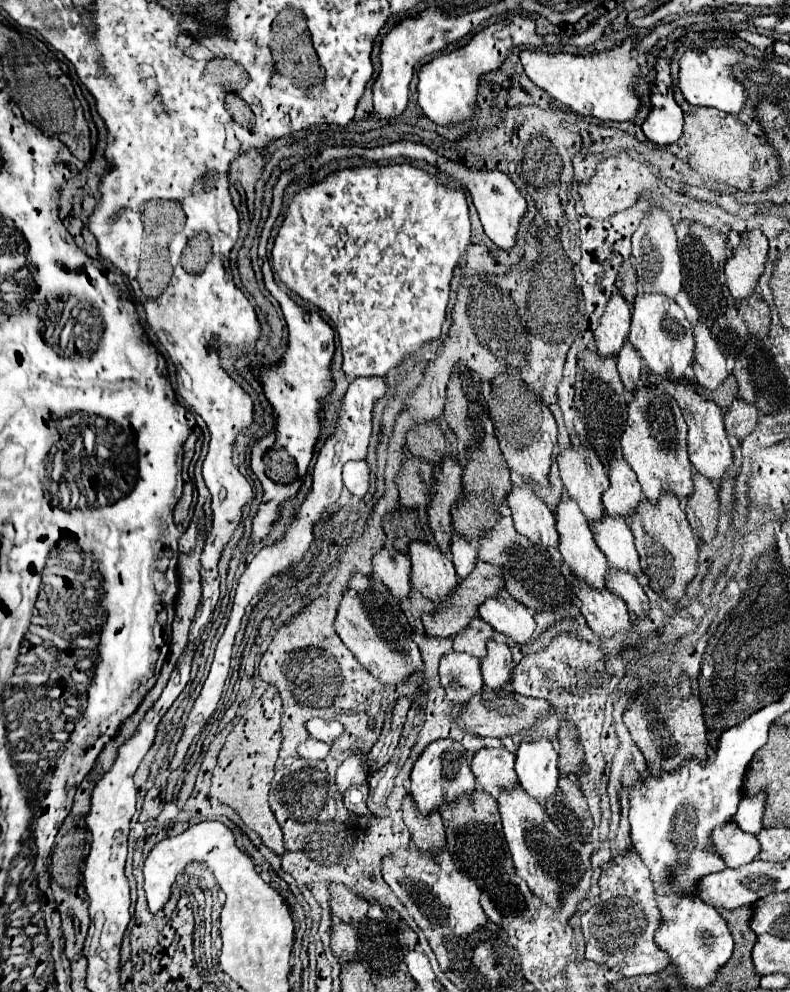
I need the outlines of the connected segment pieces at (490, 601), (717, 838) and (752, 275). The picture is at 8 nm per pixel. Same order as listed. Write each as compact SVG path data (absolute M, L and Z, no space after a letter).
M498 591L496 595L484 599L478 607L478 615L498 633L504 633L520 645L528 643L536 629L532 613L522 603L512 599L506 591Z
M732 821L716 827L710 839L714 851L724 859L726 867L740 867L754 861L760 847L754 835L740 831L738 825L734 825Z
M752 229L740 235L740 245L734 249L732 257L726 261L726 285L734 299L748 297L764 271L764 261L768 257L768 239L760 229Z

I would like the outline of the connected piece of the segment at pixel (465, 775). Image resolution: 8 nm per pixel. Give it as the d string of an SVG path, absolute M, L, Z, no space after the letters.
M452 739L432 741L412 767L412 797L422 813L430 813L432 809L438 809L442 803L450 803L474 789L476 789L476 777L470 771L466 749L458 741Z

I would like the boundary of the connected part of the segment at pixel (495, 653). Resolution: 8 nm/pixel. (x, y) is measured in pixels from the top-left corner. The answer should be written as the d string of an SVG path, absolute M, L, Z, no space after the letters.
M490 639L486 649L486 657L480 661L484 685L488 689L500 689L512 677L512 653L504 641L496 639Z

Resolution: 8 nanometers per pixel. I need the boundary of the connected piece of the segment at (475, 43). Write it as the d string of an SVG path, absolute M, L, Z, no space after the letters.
M510 13L506 19L478 31L466 45L450 53L436 55L432 61L422 65L422 69L418 71L418 105L438 125L450 125L462 119L470 119L474 117L476 109L476 91L480 77L498 69L512 47L538 49L544 45L550 45L550 35L540 37L530 17Z

